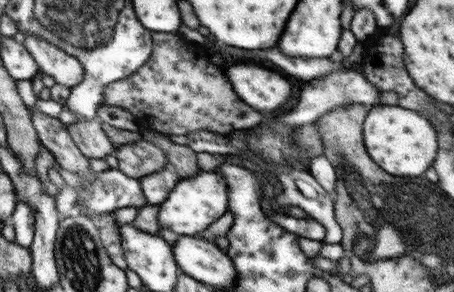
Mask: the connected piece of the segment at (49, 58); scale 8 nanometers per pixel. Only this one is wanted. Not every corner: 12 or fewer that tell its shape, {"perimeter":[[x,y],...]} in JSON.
{"perimeter":[[37,35],[21,40],[41,73],[69,88],[83,79],[82,64]]}

